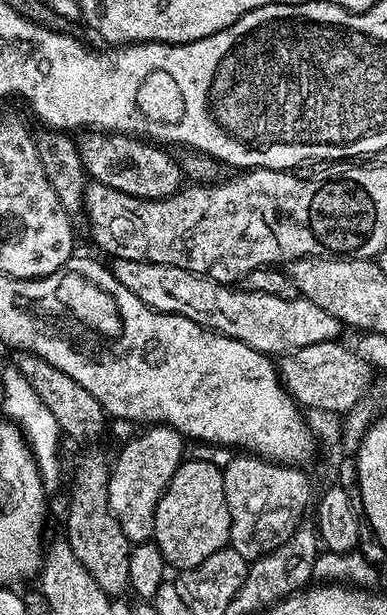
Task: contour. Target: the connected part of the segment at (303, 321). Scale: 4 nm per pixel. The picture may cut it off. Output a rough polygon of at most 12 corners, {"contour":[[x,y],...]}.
{"contour":[[116,259],[149,308],[283,357],[334,342],[310,299],[246,291],[190,270]]}

